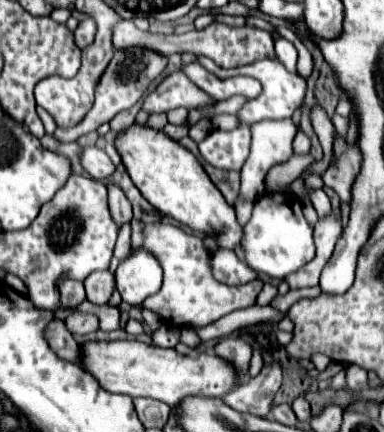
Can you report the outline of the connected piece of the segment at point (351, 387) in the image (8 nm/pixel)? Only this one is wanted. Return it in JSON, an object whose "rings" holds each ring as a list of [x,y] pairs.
{"rings":[[[348,365],[348,367],[346,367],[346,391],[350,391],[350,393],[360,393],[366,385],[368,385],[366,371],[364,371],[362,367]]]}

